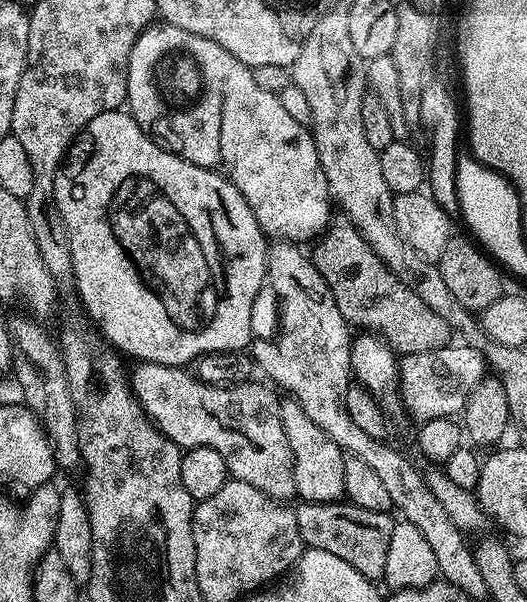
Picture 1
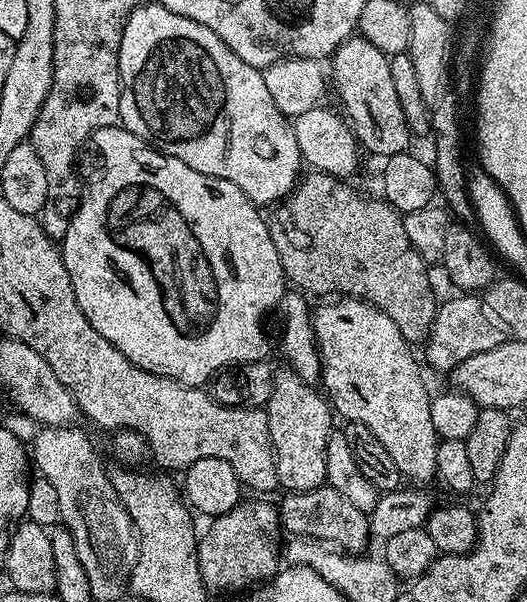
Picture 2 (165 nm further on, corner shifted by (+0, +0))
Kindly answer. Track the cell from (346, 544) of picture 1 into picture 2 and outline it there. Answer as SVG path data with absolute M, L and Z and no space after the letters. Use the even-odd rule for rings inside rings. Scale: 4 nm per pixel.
M330 487L315 488L309 492L289 492L285 500L278 504L280 527L285 533L306 540L321 540L345 554L360 554L370 541L368 531L369 513L358 510L347 498L342 498L338 490Z

